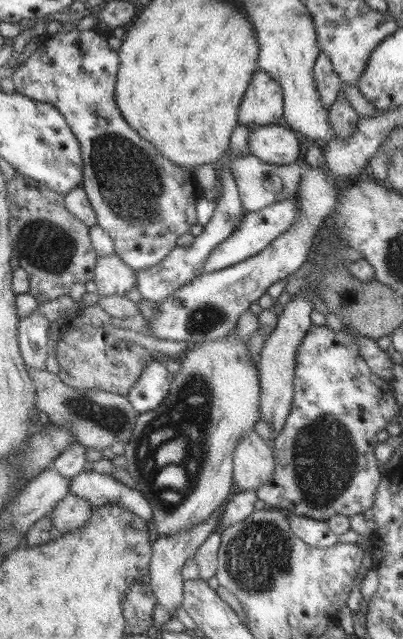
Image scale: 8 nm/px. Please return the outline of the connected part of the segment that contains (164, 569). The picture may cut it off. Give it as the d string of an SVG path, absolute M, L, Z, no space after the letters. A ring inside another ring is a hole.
M224 505L215 508L215 512L207 517L205 522L199 522L199 526L191 526L190 529L183 530L179 534L169 534L169 536L153 537L151 546L151 557L149 560L149 586L152 588L152 593L156 598L157 604L163 606L169 613L175 617L175 608L180 606L182 599L182 584L181 570L183 564L189 558L194 557L195 551L205 538L209 537L211 532L218 529L219 518L224 510Z

